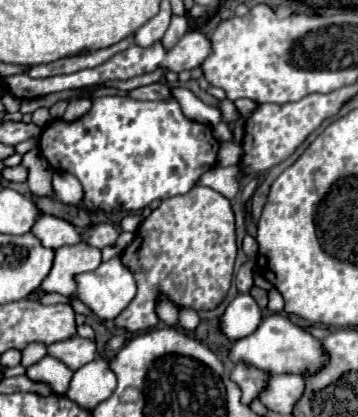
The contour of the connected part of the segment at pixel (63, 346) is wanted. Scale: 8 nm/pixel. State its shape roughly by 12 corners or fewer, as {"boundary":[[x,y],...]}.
{"boundary":[[72,336],[48,354],[78,370],[96,358],[96,340]]}

